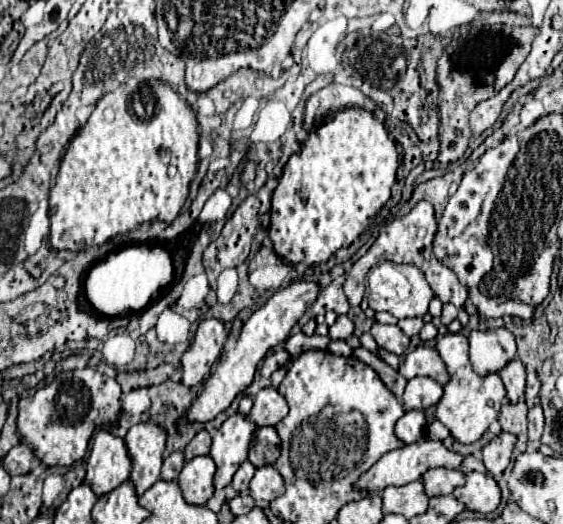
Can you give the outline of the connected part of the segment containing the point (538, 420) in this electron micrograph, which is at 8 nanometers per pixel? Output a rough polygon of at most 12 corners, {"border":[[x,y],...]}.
{"border":[[542,407],[528,411],[528,435],[532,443],[540,441],[544,429]]}

